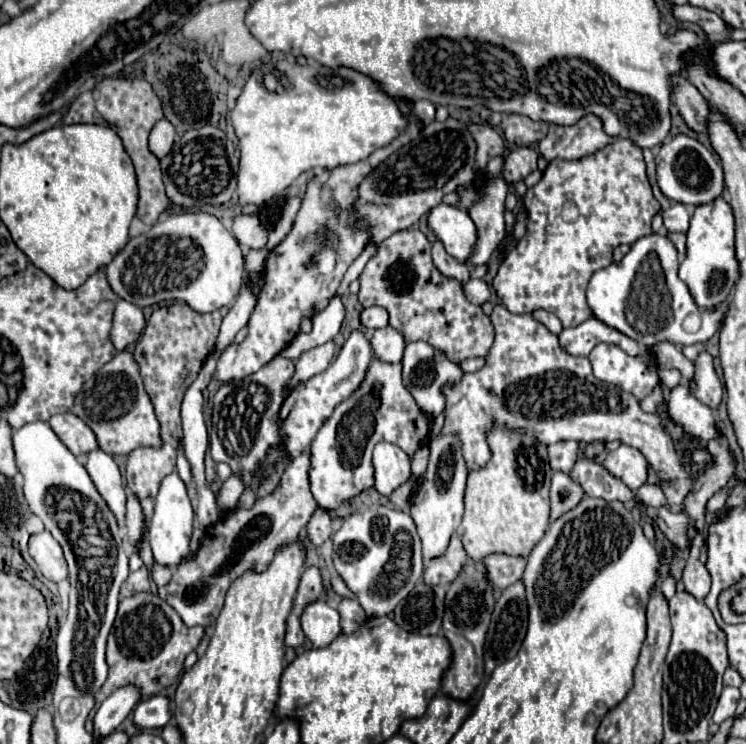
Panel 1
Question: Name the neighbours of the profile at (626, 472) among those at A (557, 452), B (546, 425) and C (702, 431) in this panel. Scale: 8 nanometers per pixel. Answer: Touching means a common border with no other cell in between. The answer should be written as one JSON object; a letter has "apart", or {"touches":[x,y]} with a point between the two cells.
{"A":"apart","B":{"touches":[637,450]},"C":"apart"}

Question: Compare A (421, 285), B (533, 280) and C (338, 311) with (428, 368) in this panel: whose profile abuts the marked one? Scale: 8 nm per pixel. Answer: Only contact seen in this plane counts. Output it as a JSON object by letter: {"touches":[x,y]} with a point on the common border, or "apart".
{"A":{"touches":[435,348]},"B":"apart","C":"apart"}

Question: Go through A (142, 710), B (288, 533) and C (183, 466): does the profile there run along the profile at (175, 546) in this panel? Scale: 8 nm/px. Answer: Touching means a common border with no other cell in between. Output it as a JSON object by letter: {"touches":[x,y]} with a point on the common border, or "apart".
{"A":"apart","B":{"touches":[183,561]},"C":{"touches":[180,478]}}

